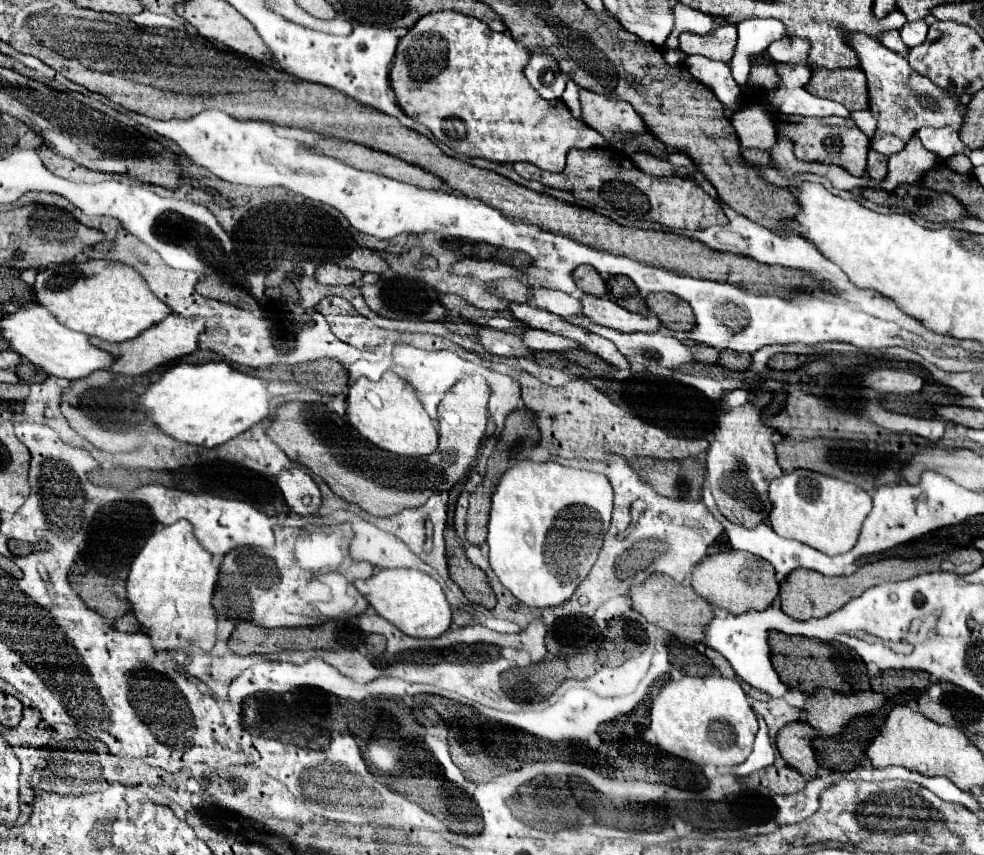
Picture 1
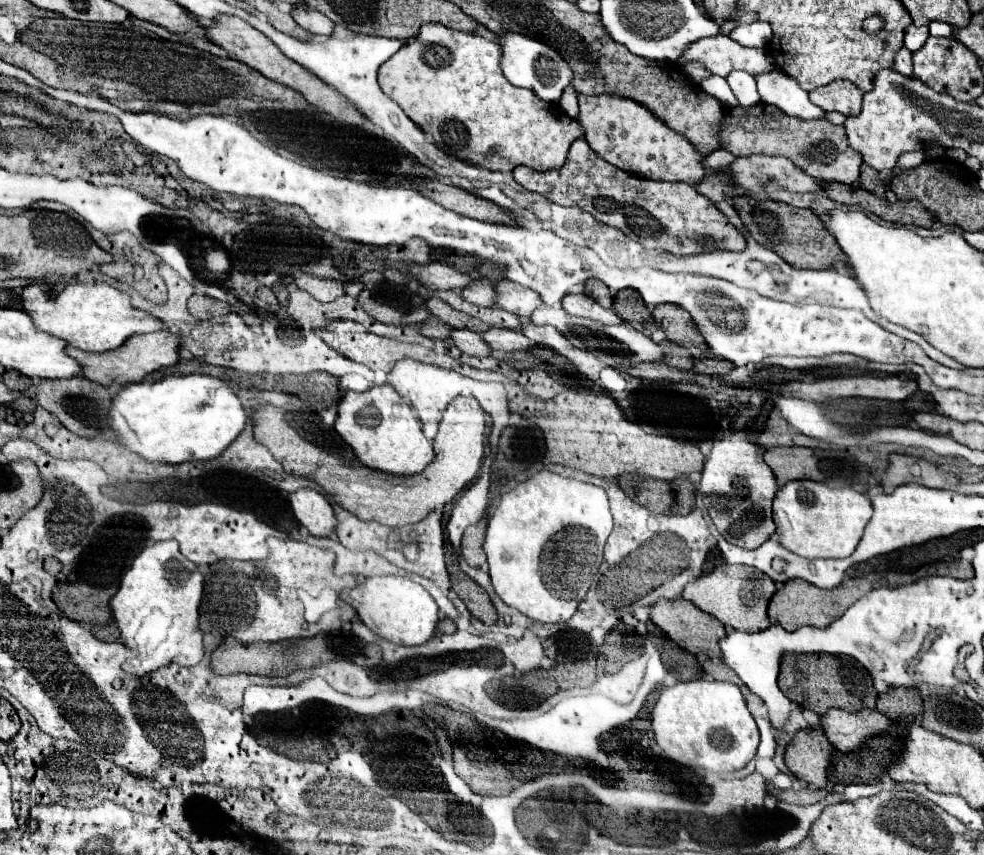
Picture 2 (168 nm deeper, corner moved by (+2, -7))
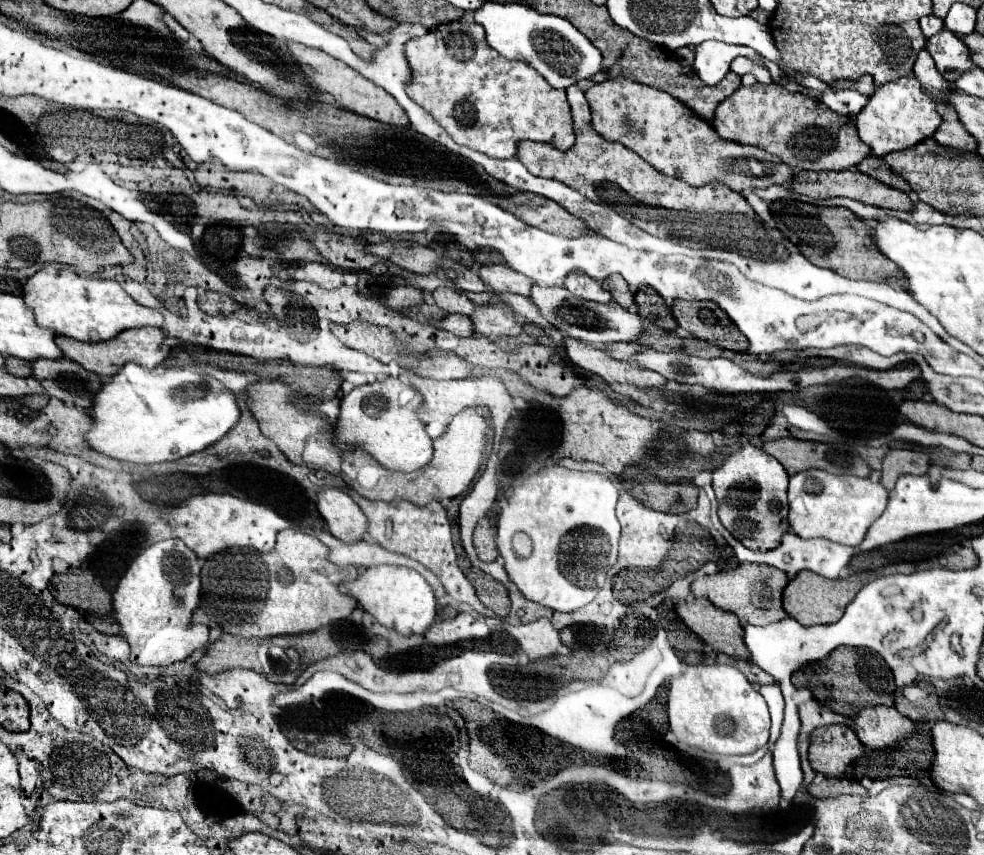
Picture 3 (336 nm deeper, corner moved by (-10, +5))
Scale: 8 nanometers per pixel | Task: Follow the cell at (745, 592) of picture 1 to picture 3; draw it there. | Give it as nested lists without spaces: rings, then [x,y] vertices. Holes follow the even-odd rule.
[[[741,564],[727,572],[695,578],[691,584],[691,590],[693,590],[695,598],[707,598],[713,606],[717,606],[725,612],[737,614],[739,620],[745,620],[747,624],[767,626],[771,622],[779,622],[787,616],[781,606],[781,594],[783,594],[783,588],[787,586],[787,582],[789,582],[787,574],[779,572],[777,568],[763,566],[763,564]]]

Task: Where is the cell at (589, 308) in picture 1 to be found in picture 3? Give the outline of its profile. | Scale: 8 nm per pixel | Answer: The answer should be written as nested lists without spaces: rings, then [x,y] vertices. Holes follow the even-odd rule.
[[[571,272],[567,278],[565,278],[565,284],[563,284],[571,294],[575,296],[583,296],[585,300],[593,300],[593,302],[603,302],[607,304],[611,300],[611,294],[607,290],[603,290],[597,280],[589,278],[587,274],[583,272]]]

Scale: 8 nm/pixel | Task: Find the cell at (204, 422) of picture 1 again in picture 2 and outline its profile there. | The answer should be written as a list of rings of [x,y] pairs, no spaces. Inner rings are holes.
[[[205,374],[171,376],[153,384],[127,384],[111,404],[117,442],[149,462],[193,462],[217,458],[245,428],[247,410],[235,388]]]

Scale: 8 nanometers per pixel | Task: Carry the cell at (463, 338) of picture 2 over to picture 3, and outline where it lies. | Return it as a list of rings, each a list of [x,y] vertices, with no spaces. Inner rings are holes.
[[[447,314],[441,322],[439,328],[455,334],[455,336],[473,336],[473,324],[469,320],[469,316],[461,316],[461,314]]]

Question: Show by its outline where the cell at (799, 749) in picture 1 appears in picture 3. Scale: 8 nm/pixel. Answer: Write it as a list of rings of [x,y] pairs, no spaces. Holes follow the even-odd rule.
[[[823,726],[811,734],[809,762],[815,772],[841,776],[845,768],[865,754],[865,746],[849,726]]]

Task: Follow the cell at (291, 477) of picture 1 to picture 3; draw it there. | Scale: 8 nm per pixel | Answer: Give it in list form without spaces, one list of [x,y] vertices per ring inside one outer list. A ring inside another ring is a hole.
[[[327,488],[317,496],[317,508],[335,538],[353,544],[367,534],[367,518],[343,490]]]

